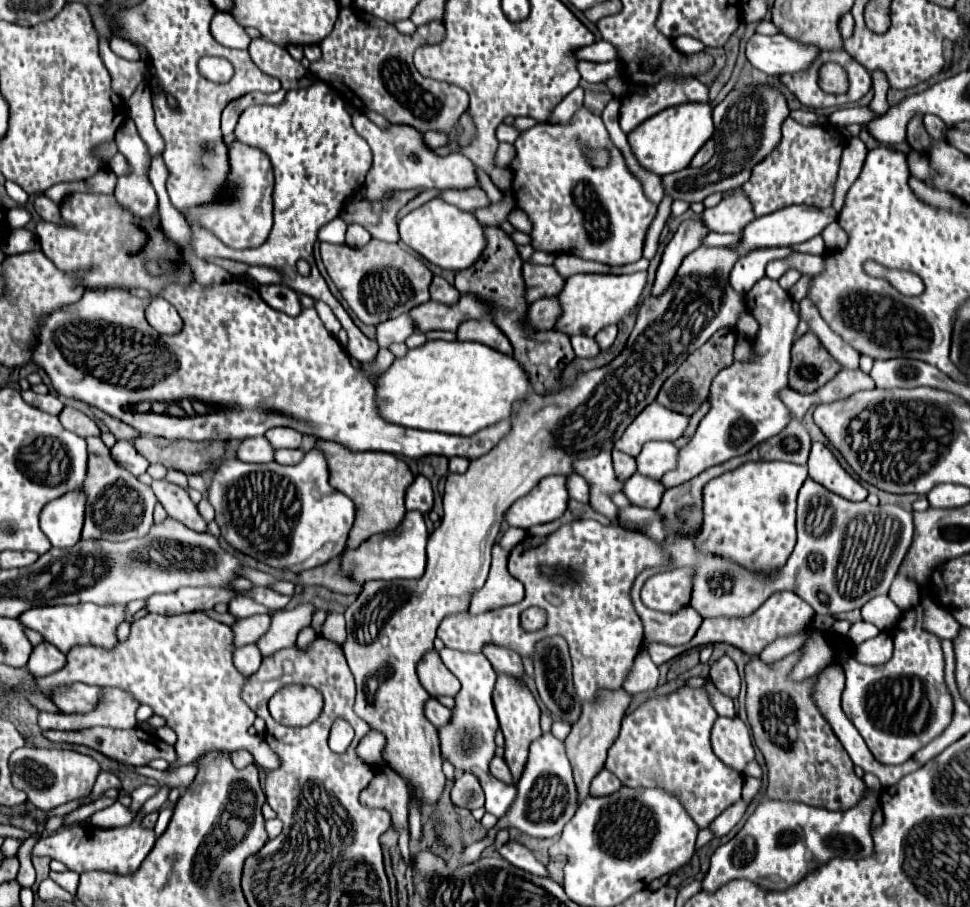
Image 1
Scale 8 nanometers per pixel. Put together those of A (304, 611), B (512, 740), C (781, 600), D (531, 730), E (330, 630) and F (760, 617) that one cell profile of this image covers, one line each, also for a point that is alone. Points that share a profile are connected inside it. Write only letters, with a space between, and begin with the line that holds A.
A
B D
C F
E

